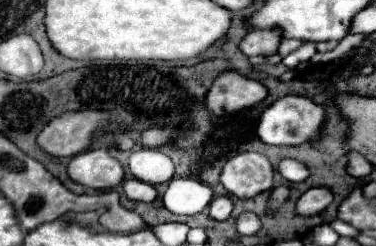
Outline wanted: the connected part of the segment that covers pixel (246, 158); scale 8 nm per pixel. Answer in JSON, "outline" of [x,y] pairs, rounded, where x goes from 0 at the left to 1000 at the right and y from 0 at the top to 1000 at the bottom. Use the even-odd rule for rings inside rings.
{"outline":[[[638,622],[596,671],[585,736],[630,805],[670,805],[723,760],[723,671],[691,622]]]}

